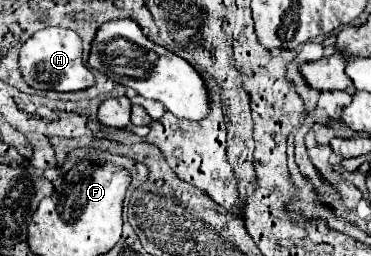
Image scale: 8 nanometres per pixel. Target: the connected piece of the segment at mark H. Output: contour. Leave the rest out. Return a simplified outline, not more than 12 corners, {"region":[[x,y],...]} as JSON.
{"region":[[44,28],[20,48],[20,68],[36,90],[84,90],[74,30]]}

